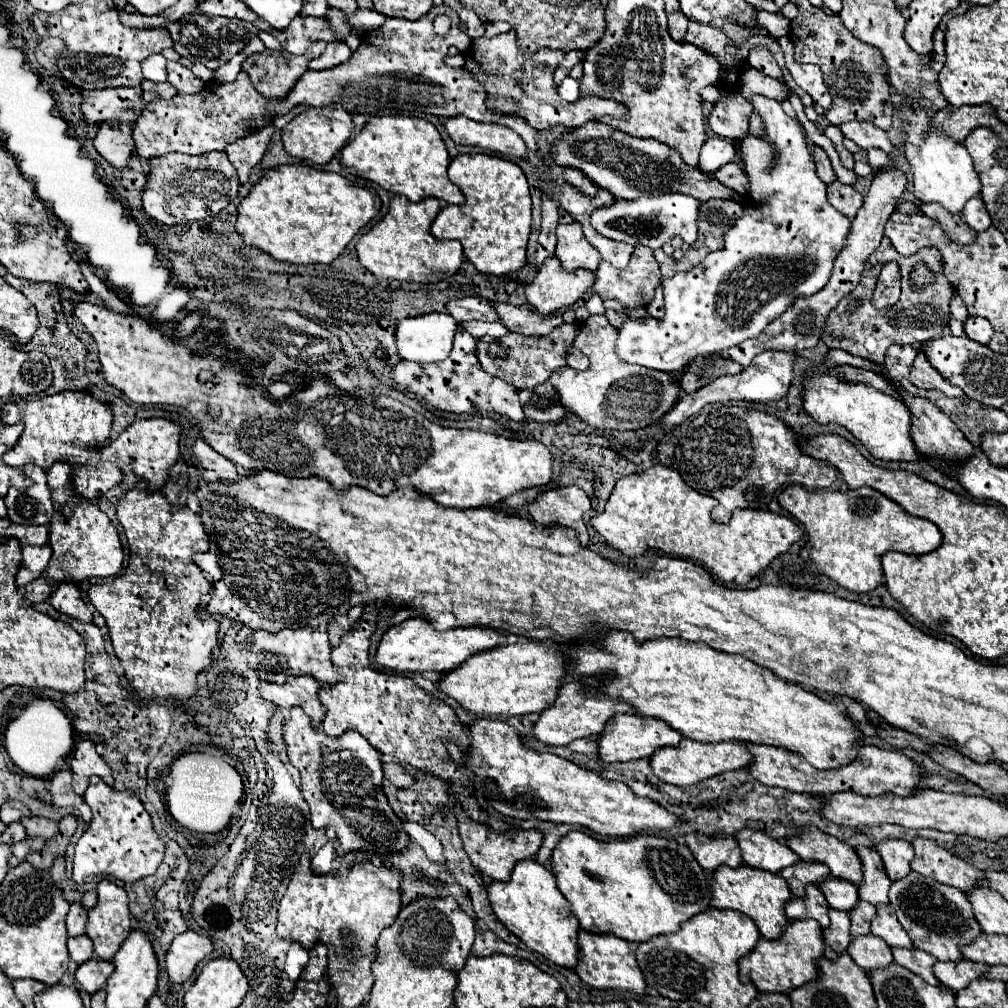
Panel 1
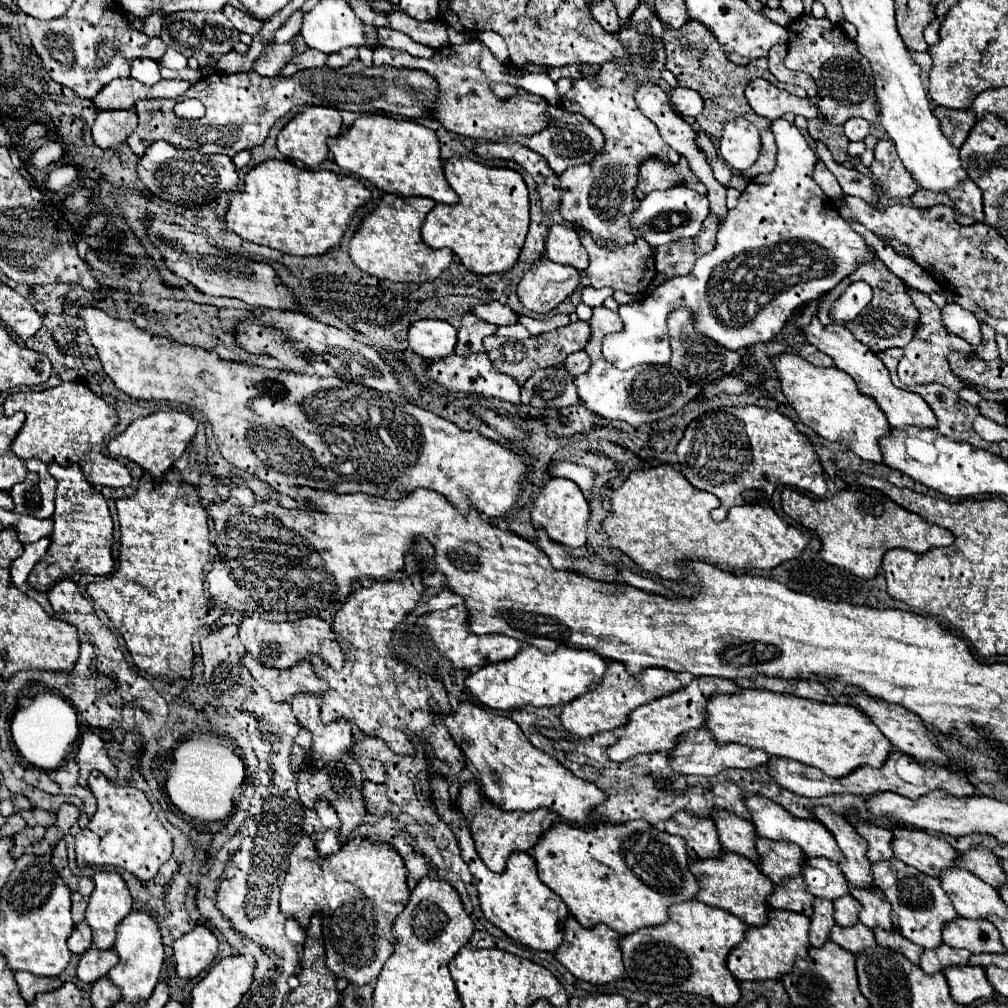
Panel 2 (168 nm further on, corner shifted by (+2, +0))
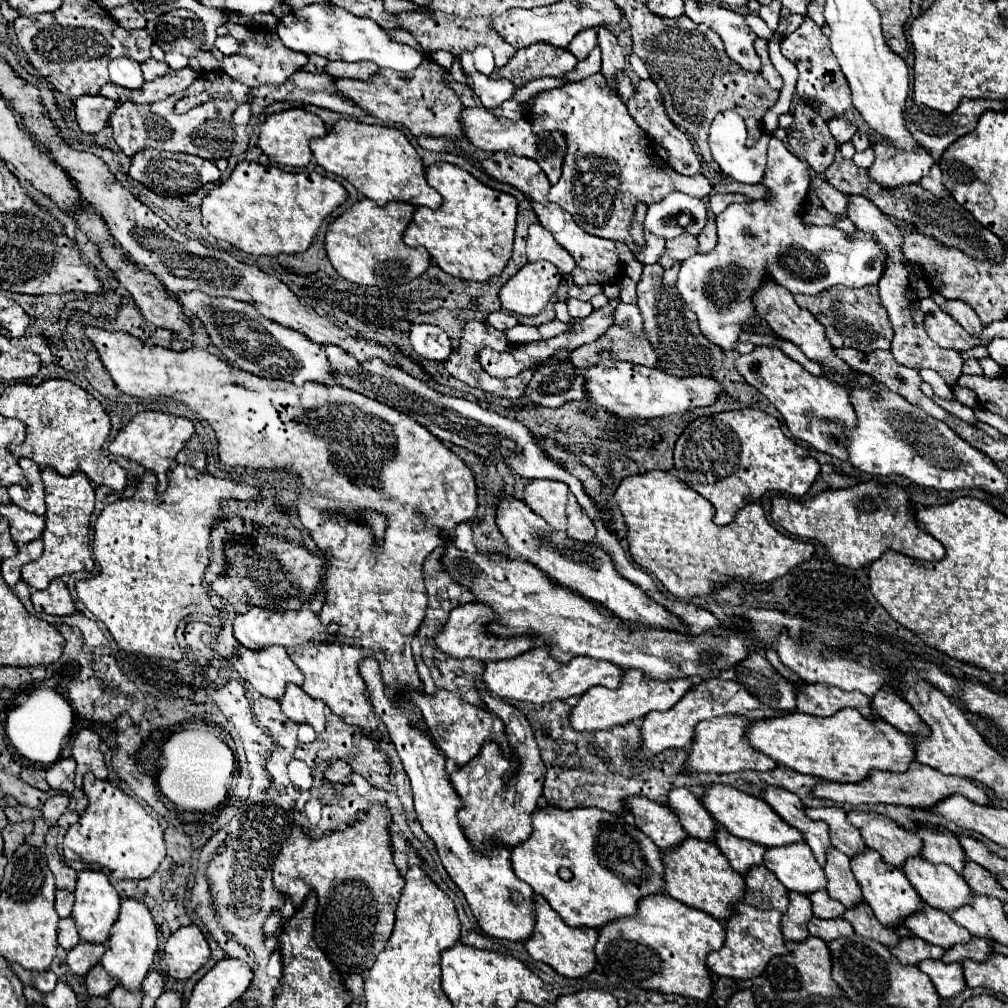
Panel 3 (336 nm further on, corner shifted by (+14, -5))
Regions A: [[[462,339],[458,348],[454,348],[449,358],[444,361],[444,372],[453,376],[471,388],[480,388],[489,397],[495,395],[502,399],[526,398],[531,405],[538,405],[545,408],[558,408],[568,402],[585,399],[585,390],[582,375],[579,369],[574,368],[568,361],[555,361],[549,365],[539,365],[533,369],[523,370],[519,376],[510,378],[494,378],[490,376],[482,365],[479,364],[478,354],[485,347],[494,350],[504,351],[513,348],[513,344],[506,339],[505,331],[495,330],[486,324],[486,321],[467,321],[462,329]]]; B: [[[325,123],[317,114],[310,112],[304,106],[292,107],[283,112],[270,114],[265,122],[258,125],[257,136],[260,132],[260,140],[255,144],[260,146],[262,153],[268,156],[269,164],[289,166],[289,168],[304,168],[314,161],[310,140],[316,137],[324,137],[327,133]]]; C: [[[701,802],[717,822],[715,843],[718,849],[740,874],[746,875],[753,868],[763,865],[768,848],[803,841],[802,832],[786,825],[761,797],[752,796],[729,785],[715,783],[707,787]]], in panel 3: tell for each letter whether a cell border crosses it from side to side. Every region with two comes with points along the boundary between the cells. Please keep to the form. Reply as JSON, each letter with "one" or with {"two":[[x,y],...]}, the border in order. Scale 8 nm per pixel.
{"A":{"two":[[541,366],[533,372],[522,392],[523,396]]},"B":"one","C":{"two":[[717,825],[722,825],[731,834],[741,839],[748,839],[768,847]]}}

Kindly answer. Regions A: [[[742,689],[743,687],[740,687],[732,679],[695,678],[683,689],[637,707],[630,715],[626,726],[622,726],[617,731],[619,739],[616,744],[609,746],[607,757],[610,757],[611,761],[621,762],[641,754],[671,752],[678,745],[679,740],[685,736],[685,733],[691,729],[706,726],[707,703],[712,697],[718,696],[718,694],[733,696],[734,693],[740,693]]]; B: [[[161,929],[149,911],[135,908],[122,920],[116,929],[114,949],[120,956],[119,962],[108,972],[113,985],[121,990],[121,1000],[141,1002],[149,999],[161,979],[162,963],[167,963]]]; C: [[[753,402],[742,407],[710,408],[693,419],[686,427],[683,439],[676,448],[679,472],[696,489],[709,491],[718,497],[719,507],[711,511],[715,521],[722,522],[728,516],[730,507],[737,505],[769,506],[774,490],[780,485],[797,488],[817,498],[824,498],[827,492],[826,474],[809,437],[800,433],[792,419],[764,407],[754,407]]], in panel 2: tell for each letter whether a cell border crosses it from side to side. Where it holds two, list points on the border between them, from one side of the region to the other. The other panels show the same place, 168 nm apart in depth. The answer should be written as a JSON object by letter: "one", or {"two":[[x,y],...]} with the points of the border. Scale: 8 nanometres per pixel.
{"A":"one","B":"one","C":"one"}

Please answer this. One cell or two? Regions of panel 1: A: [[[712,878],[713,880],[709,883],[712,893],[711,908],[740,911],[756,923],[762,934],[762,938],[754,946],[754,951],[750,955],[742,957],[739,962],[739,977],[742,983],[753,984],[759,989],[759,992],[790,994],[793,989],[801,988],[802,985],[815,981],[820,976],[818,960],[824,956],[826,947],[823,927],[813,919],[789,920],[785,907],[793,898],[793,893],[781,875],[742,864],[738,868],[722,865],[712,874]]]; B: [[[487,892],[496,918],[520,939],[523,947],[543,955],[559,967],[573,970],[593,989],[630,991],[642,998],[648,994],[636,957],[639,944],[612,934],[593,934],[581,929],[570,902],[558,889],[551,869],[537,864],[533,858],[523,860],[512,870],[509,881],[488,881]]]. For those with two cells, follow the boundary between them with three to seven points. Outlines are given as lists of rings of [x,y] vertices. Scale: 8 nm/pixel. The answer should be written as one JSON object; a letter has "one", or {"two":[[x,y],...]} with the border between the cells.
{"A":{"two":[[788,919],[785,929],[777,938],[774,940],[762,938]]},"B":{"two":[[580,927],[577,930],[578,959],[575,967],[572,969]]}}

